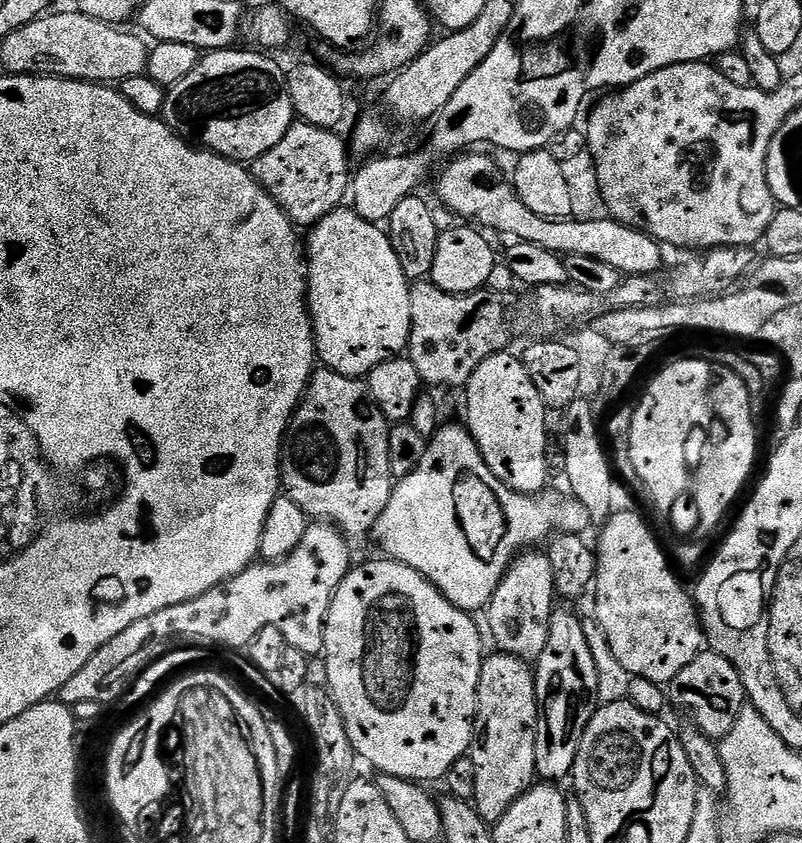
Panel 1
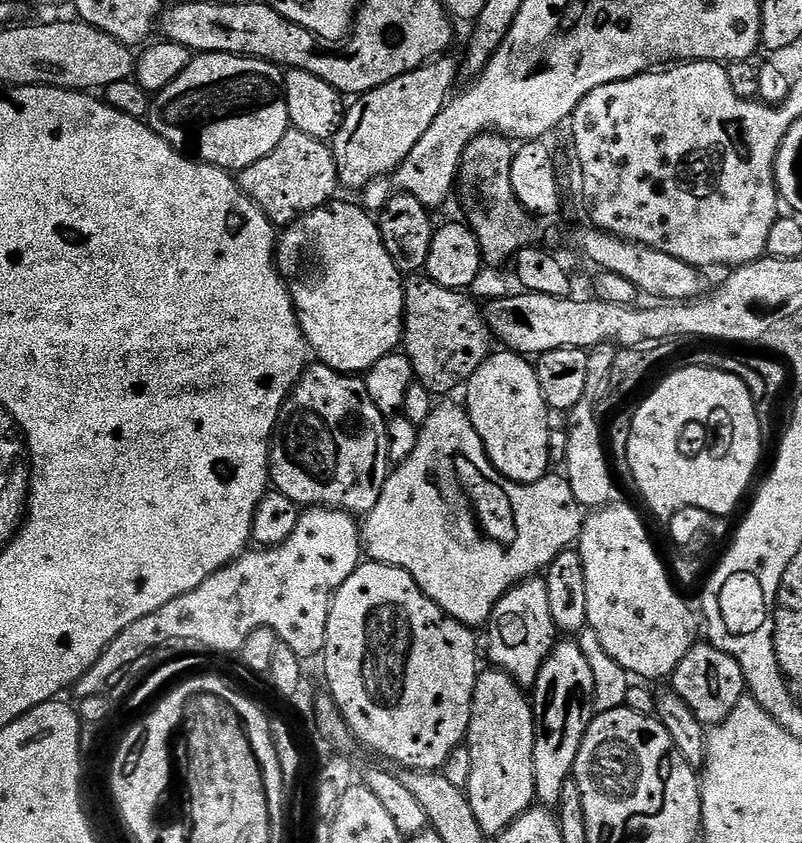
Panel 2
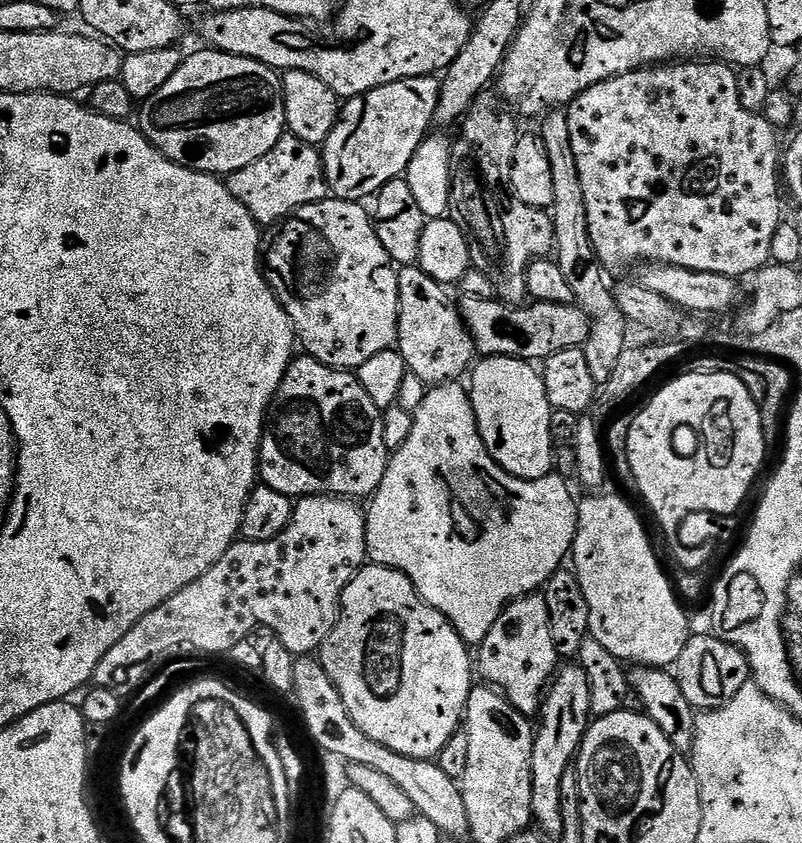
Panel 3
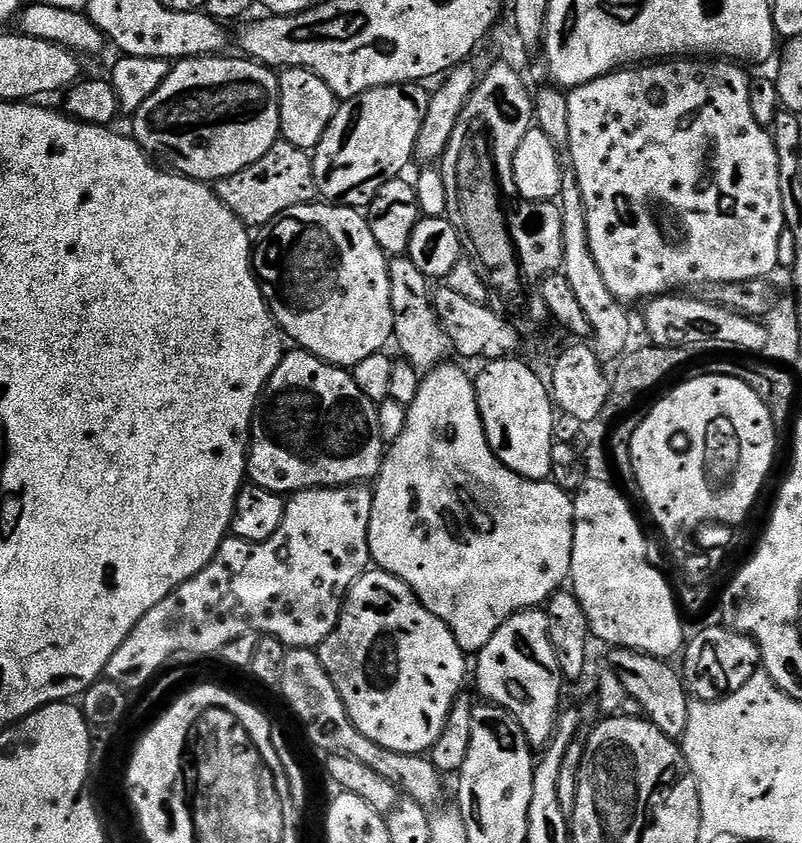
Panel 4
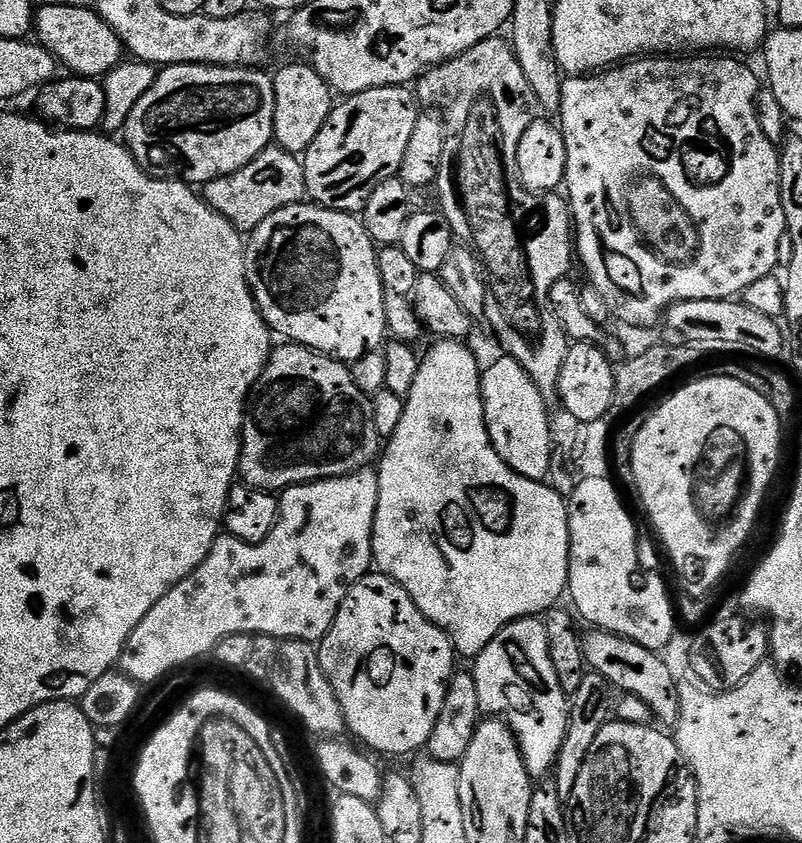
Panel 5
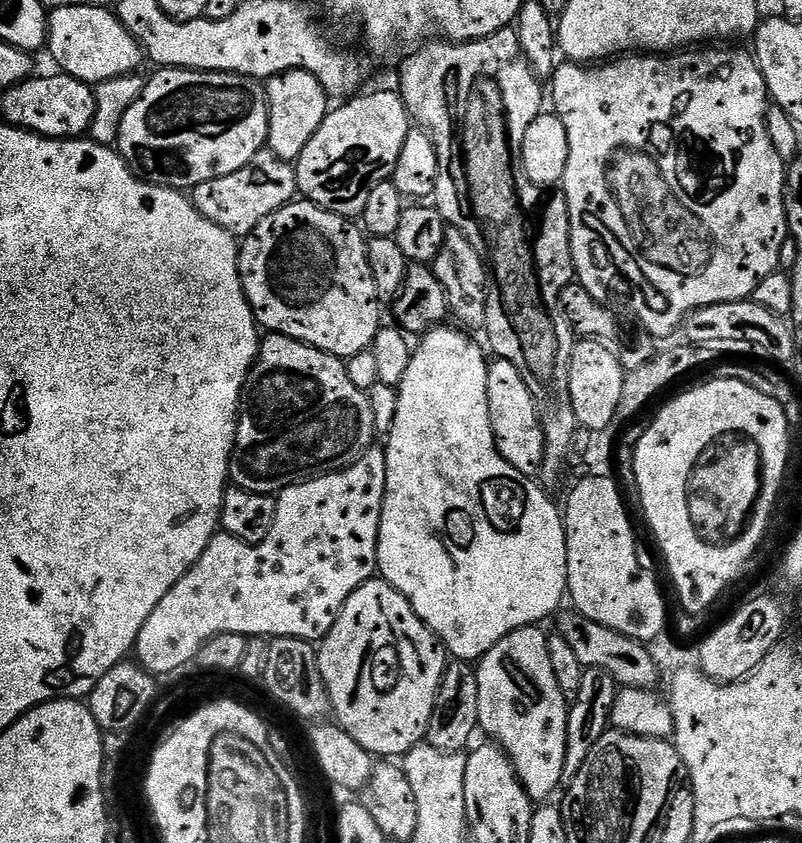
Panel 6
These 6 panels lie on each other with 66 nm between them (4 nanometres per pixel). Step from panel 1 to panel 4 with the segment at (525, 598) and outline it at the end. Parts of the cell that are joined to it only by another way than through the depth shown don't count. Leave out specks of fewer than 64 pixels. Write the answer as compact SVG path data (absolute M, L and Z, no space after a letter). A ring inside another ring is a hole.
M544 610L519 612L500 627L475 657L476 684L485 701L504 708L522 726L528 743L540 750L556 733L556 722L562 711L560 684L562 677L558 658L548 633L548 613Z

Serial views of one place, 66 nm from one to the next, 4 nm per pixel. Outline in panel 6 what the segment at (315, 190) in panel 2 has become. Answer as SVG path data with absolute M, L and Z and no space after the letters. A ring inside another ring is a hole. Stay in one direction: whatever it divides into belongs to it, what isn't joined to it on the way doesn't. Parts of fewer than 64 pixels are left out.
M262 150L242 170L234 170L234 174L214 178L210 182L202 182L191 189L192 205L210 222L222 226L237 238L251 234L270 214L297 199L296 169L287 160L279 160L270 151Z

